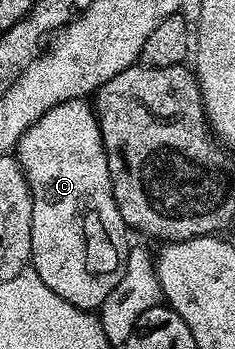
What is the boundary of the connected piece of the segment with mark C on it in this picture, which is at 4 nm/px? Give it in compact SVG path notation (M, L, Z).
M79 99L52 107L24 131L16 146L16 156L32 195L32 268L52 291L56 291L56 295L60 295L60 299L72 303L77 309L101 310L104 299L108 299L112 287L116 287L120 275L124 275L128 227L116 207L106 148L91 102Z

